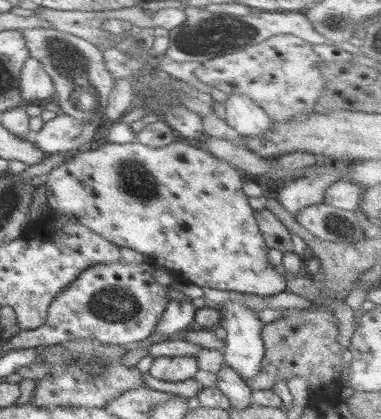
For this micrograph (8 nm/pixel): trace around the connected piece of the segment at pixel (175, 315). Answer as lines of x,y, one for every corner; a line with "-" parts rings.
169,299
151,335
167,337
180,332
192,321
195,311
196,308
193,307
190,299
182,302

